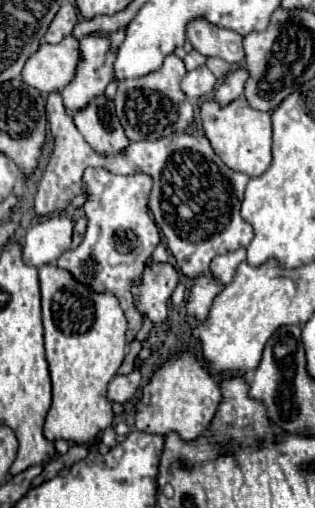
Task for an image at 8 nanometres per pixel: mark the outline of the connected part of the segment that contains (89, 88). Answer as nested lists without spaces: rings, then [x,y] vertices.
[[[89,35],[81,41],[81,61],[73,81],[61,91],[63,105],[69,113],[77,113],[93,101],[93,97],[103,95],[105,87],[113,77],[115,53],[109,47],[109,39]]]

